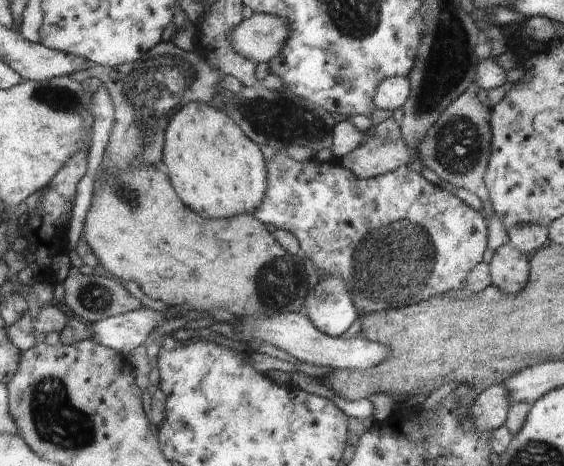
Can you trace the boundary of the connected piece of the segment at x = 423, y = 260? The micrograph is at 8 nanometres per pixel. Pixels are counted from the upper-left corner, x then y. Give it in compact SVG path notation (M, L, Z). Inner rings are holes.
M280 147L269 159L268 168L269 189L262 205L252 215L278 230L293 233L298 238L301 256L314 262L320 279L342 276L360 314L404 308L464 288L469 273L482 261L488 235L483 215L468 204L464 205L462 194L452 194L428 182L409 165L378 177L362 179L335 157L329 160L314 157L298 162Z

